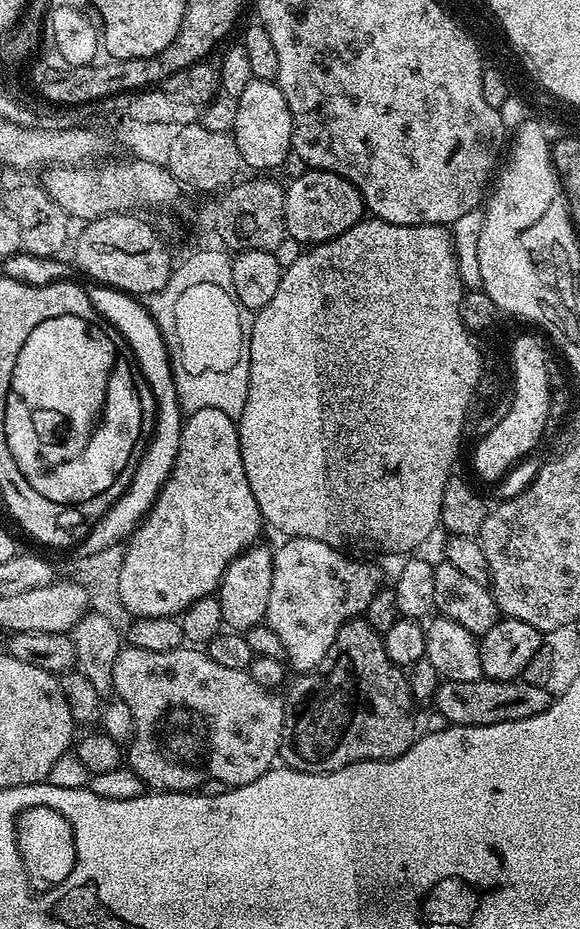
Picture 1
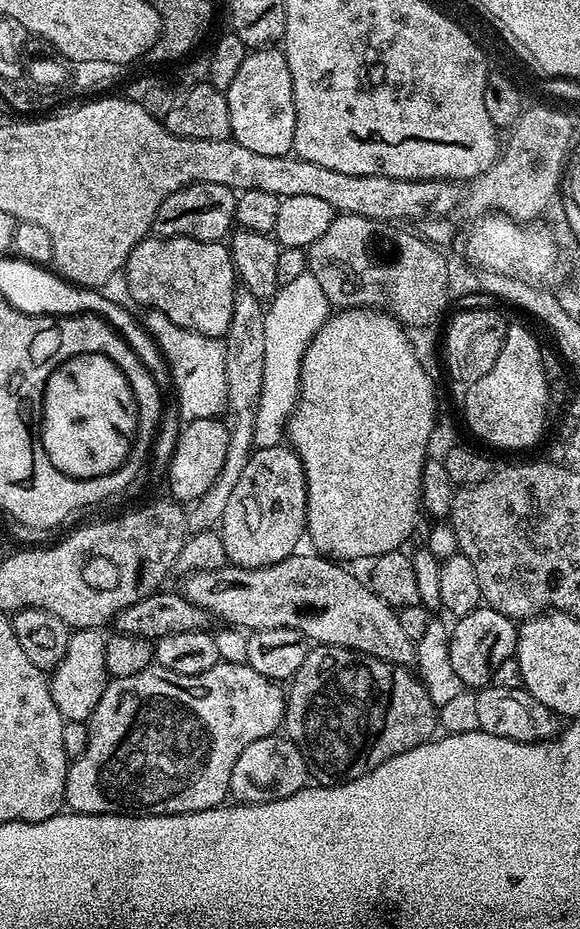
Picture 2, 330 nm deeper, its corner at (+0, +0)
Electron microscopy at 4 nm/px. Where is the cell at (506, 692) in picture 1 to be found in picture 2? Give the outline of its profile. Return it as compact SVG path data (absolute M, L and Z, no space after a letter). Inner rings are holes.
M319 554L300 555L287 556L282 562L265 568L225 566L218 570L189 572L183 577L182 594L190 602L202 606L213 617L221 616L226 623L237 624L240 628L293 628L316 644L337 644L343 648L353 648L356 652L364 652L388 664L412 666L417 663L417 643L401 627L397 609L389 606L365 581L363 584L354 573L347 572L343 563Z

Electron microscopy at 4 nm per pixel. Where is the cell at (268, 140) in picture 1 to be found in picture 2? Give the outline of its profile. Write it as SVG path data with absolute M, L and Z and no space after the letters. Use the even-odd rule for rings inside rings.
M269 46L249 51L244 57L242 66L238 66L238 75L234 77L234 82L230 82L226 95L230 110L231 139L246 146L246 150L254 150L254 154L287 156L292 152L294 122L296 121L294 94L292 93L292 79L286 66L286 58L279 47Z

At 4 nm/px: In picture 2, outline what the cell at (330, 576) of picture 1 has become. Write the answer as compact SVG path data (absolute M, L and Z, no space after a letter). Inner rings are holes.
M221 662L215 664L210 670L193 676L174 674L174 670L153 666L138 674L130 674L130 678L109 679L92 719L87 721L86 750L81 756L75 757L68 766L66 790L64 791L67 807L73 812L115 812L146 816L173 816L183 812L201 812L207 808L219 808L229 799L230 774L234 774L234 762L238 762L238 754L242 754L242 750L246 750L246 746L250 746L250 742L258 742L258 738L273 735L284 723L285 707L285 689L277 681L264 677L245 662L239 662L239 664Z

